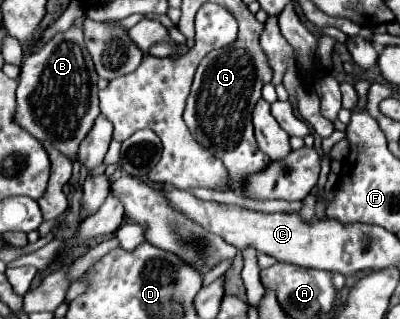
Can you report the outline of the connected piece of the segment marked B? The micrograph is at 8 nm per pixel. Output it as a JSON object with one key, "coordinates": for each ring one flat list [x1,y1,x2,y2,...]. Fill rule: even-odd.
{"coordinates":[[83,17,77,19,69,31,57,33,43,49,23,61,17,87,17,123,25,127,35,139,51,141,55,149,67,157,77,155,79,143,91,131,99,117,97,79,91,55,83,41]]}

